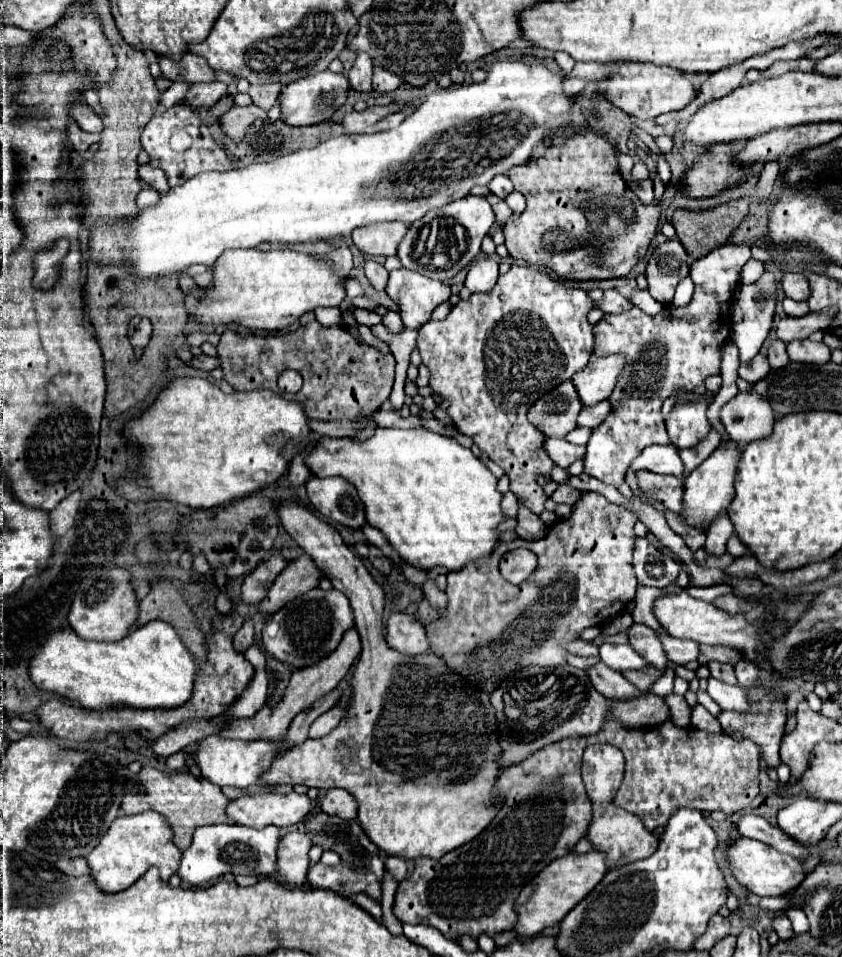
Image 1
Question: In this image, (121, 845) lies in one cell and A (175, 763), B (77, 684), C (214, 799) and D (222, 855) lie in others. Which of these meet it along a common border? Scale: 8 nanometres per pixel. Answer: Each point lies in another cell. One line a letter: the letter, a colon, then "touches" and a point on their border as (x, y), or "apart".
A: apart
B: apart
C: touches (164, 818)
D: touches (180, 861)

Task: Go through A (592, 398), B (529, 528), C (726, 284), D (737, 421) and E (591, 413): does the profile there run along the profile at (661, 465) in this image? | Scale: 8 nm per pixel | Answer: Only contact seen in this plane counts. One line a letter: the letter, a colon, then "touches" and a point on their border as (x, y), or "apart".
A: apart
B: apart
C: touches (650, 445)
D: apart
E: apart

